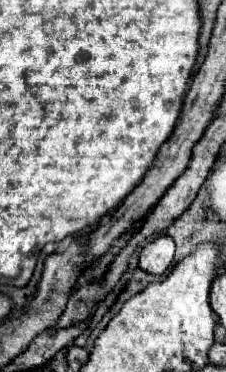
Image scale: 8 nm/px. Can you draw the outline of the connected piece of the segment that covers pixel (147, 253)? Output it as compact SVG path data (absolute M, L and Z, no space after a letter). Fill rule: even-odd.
M160 236L154 242L148 242L142 252L140 252L140 268L162 276L168 272L168 268L172 266L172 258L174 258L174 242L170 236Z

